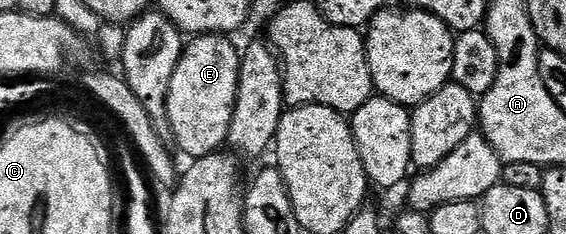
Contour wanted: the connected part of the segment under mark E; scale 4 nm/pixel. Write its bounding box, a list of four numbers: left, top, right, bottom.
[165,33,241,160]

